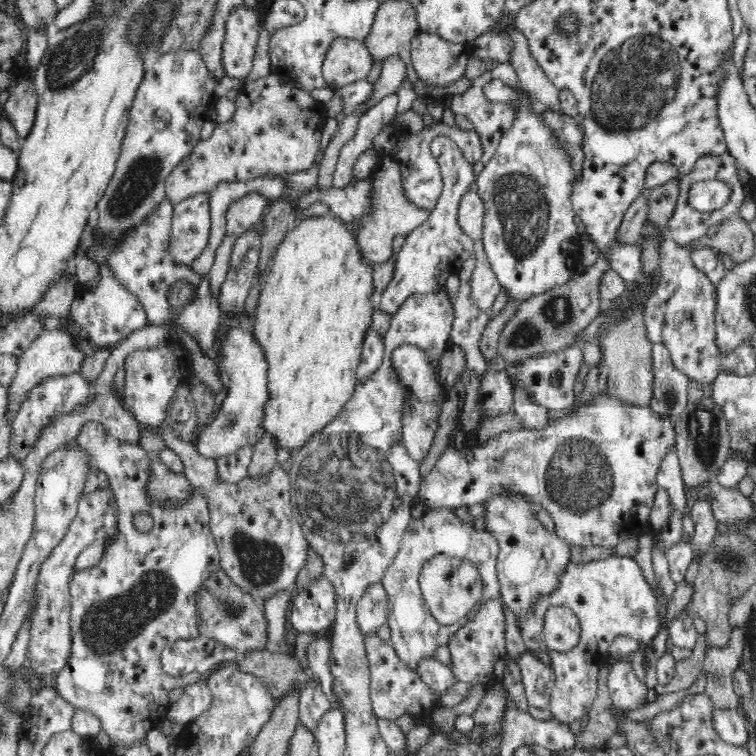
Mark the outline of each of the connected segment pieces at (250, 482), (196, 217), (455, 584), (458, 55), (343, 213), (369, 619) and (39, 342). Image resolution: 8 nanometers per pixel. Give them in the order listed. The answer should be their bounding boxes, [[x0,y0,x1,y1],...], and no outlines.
[[162,427,309,603],[169,192,211,264],[419,556,483,626],[411,29,470,88],[295,177,372,224],[356,583,387,637],[5,321,85,418]]

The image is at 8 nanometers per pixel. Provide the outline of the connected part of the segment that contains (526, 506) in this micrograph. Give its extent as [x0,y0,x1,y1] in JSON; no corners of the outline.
[484,494,570,617]

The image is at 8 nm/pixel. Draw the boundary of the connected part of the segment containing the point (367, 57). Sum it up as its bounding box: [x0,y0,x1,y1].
[322,37,374,88]

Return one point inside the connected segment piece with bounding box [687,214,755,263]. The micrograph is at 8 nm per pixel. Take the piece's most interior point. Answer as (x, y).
(734, 237)

